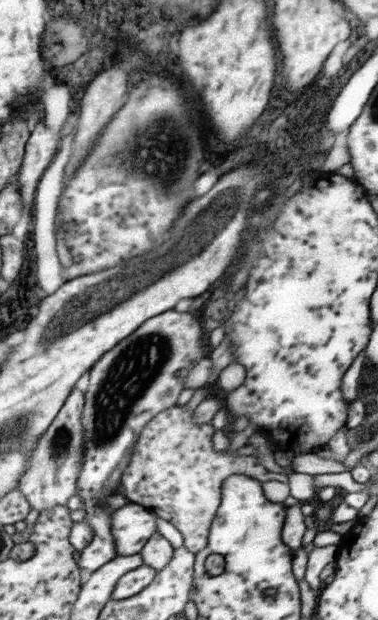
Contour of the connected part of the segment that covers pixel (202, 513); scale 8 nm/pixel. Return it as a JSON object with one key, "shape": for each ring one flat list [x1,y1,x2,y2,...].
{"shape":[[175,405,161,412,143,429,131,463,123,473,122,493,130,502,154,509,181,532,187,549,197,553,207,542,209,524,216,518,221,502,223,480,233,474,245,474,259,480,287,483,287,476,266,470,252,455,219,452,211,448,214,429,206,424,194,424,194,411]]}

